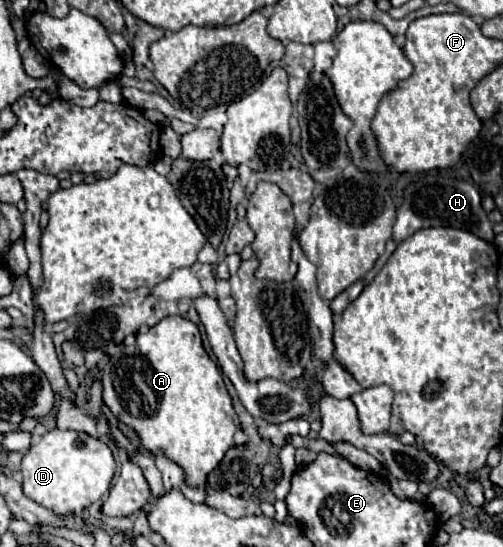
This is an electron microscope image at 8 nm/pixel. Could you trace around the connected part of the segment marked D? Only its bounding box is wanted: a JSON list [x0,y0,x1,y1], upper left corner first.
[21,428,115,516]

